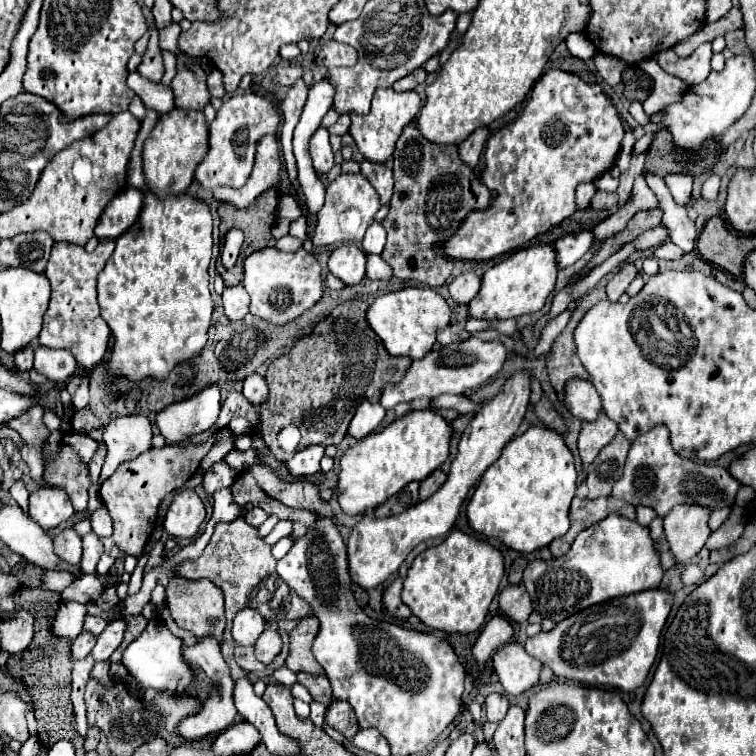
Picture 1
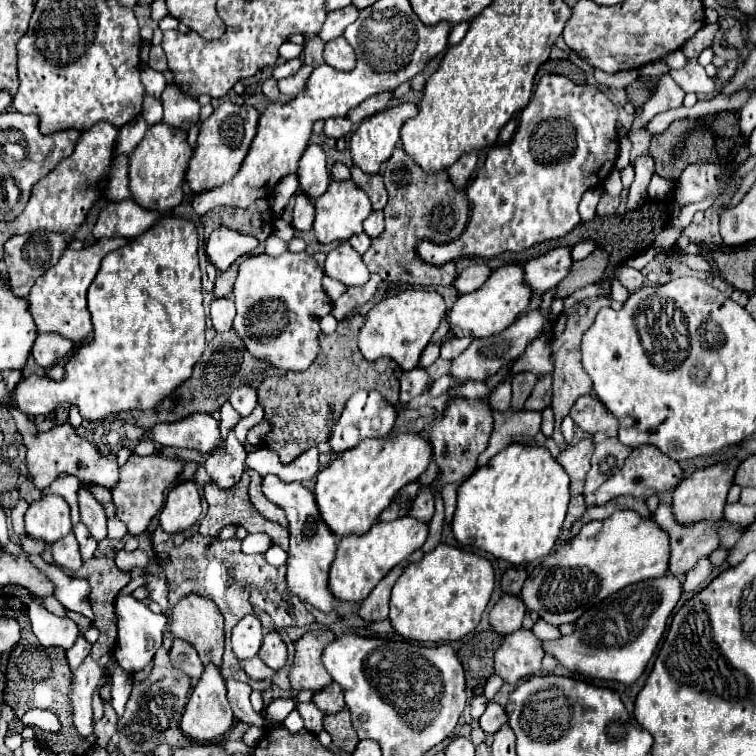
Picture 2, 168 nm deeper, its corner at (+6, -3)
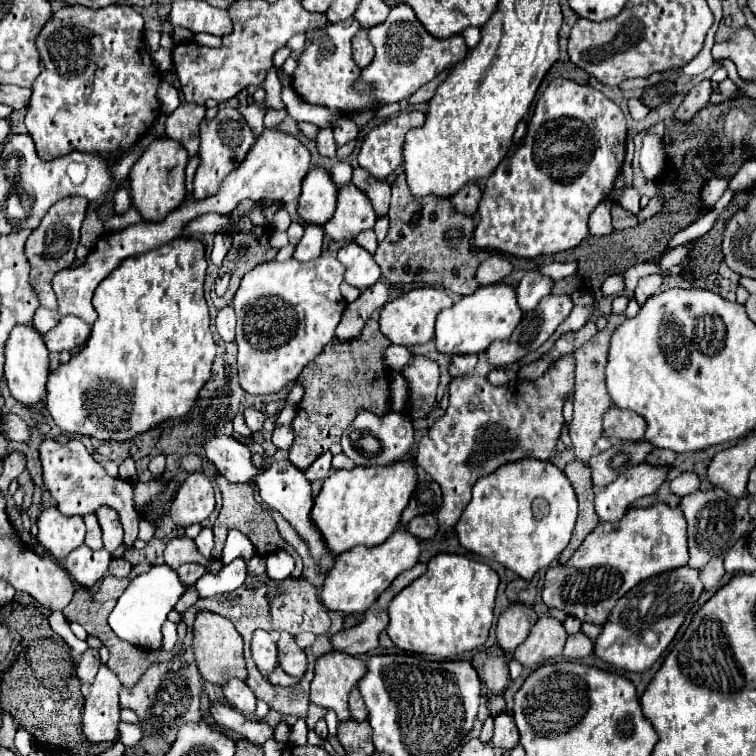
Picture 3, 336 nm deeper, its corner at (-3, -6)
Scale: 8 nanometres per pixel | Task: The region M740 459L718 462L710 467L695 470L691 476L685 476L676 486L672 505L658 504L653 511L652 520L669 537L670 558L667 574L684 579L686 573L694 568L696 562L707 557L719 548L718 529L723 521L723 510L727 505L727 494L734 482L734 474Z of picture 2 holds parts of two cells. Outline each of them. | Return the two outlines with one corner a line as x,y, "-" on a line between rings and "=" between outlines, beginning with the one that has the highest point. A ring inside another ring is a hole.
733,458
727,462
718,462
710,467
695,470
691,476
685,476
681,484
676,486
672,501
672,514
681,527
690,527
698,523
714,523
723,521
723,510
727,505
727,494
734,482
734,474
740,459
=
658,504
658,508
653,511
652,520
669,537
670,558
667,574
684,579
699,559
719,548
717,532
721,522
681,527
676,523
671,506
666,504

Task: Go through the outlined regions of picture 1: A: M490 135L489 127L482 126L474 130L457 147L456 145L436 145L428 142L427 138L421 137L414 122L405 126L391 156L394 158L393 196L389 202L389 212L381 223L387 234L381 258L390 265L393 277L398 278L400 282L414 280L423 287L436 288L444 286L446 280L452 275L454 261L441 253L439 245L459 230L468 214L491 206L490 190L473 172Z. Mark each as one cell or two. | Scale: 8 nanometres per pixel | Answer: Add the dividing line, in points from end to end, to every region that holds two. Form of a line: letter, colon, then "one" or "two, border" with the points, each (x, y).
A: two, border (457, 146), (458, 157), (472, 169)

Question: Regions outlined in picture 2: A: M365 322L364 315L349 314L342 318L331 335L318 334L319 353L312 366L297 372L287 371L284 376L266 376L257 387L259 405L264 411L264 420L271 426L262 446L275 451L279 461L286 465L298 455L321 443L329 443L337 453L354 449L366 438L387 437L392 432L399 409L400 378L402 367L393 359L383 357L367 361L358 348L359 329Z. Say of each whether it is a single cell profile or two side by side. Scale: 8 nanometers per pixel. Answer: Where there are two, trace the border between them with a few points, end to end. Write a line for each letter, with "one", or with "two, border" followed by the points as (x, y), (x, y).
A: two, border (398, 407), (392, 405), (376, 390), (359, 389), (346, 402), (330, 427), (329, 442)

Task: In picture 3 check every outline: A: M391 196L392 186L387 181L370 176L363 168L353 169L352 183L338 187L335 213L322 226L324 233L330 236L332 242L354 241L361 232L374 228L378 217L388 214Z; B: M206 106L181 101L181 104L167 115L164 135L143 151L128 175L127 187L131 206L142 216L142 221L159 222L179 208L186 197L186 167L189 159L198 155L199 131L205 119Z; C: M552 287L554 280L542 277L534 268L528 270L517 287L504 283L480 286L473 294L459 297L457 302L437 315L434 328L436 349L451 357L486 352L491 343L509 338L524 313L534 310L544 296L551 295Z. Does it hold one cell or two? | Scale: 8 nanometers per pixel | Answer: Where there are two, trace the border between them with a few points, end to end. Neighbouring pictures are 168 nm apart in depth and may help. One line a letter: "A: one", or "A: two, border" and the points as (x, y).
A: two, border (351, 183), (354, 183), (364, 193), (377, 217)
B: two, border (164, 135), (177, 141), (186, 150), (188, 159)
C: two, border (516, 287), (516, 303), (524, 312)

